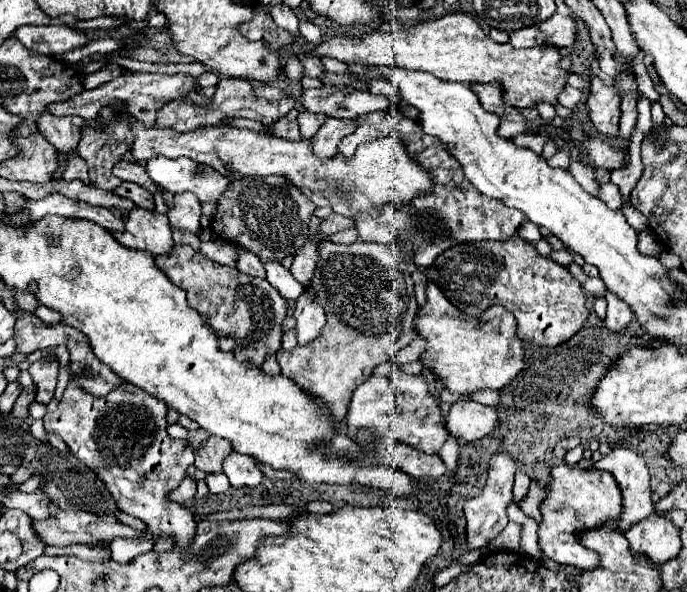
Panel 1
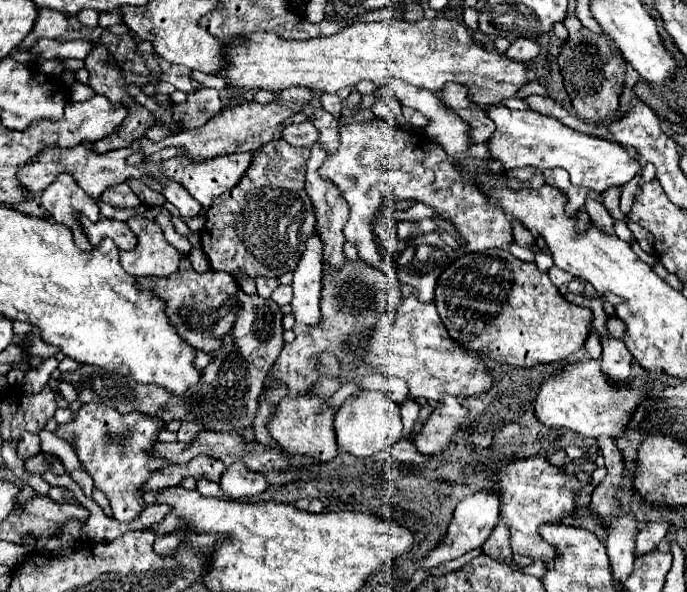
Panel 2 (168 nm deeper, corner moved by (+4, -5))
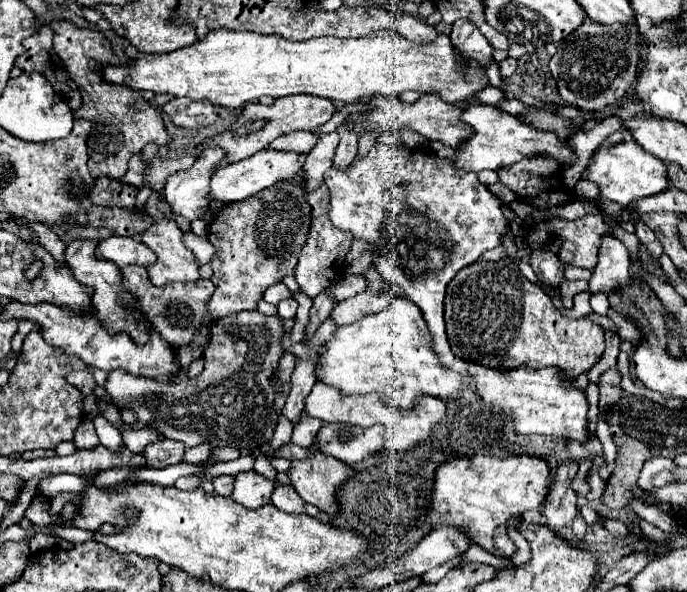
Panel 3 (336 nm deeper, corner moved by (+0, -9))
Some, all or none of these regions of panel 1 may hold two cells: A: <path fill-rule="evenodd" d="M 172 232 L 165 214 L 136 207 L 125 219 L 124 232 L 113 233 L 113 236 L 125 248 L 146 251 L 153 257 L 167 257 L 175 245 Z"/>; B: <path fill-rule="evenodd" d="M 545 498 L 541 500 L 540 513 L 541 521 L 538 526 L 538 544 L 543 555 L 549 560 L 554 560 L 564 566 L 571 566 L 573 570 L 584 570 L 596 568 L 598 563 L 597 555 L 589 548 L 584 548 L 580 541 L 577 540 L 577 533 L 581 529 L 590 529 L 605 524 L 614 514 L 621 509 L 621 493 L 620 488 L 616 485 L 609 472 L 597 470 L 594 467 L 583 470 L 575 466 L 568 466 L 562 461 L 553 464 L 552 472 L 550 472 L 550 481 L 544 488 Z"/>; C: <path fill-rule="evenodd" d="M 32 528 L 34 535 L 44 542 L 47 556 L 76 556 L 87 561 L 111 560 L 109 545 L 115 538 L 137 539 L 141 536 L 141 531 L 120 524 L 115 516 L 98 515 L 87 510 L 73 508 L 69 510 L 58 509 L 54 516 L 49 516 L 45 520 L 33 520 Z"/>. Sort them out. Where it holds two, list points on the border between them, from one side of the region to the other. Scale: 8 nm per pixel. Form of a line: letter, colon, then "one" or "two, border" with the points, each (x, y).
A: one
B: one
C: two, border (45, 545), (63, 546), (81, 543), (108, 547)

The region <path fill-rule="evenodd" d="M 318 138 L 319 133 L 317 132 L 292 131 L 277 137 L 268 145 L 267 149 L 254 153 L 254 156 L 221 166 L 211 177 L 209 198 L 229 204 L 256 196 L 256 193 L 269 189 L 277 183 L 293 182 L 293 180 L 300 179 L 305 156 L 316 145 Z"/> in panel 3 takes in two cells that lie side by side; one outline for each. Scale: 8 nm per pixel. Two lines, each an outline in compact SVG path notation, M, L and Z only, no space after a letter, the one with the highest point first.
M292 131L274 139L267 148L278 151L292 151L306 156L316 145L318 138L319 133L317 132Z
M268 148L258 151L258 153L254 153L254 156L218 168L211 177L209 198L229 204L256 196L256 193L269 189L277 183L293 182L293 180L300 179L304 164L305 156L301 153Z

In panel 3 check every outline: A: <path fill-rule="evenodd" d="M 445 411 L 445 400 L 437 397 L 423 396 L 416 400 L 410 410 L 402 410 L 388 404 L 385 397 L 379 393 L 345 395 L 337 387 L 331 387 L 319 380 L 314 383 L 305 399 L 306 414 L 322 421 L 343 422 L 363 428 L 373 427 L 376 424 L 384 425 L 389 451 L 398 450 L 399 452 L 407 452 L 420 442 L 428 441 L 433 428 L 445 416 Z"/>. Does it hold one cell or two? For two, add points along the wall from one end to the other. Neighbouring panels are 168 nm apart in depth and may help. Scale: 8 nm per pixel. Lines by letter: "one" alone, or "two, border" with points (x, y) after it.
A: one

